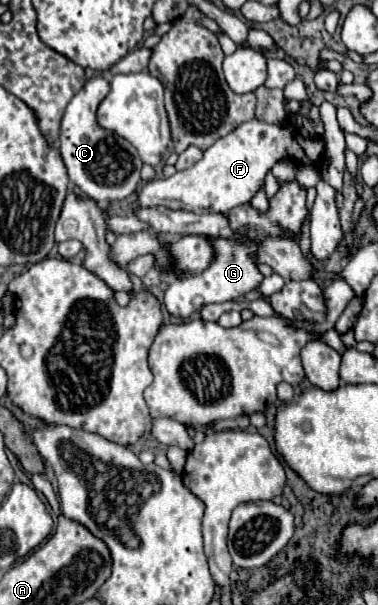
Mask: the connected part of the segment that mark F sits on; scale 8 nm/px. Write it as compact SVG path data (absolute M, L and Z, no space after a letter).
M252 119L208 147L204 157L194 167L176 171L166 179L148 181L138 195L138 205L164 205L168 209L184 209L194 213L228 213L236 205L250 203L252 197L264 189L264 177L276 165L276 161L288 157L300 167L318 169L318 163L322 163L324 157L324 147L322 137L304 137L290 121L284 121L284 125L268 125L266 121Z

